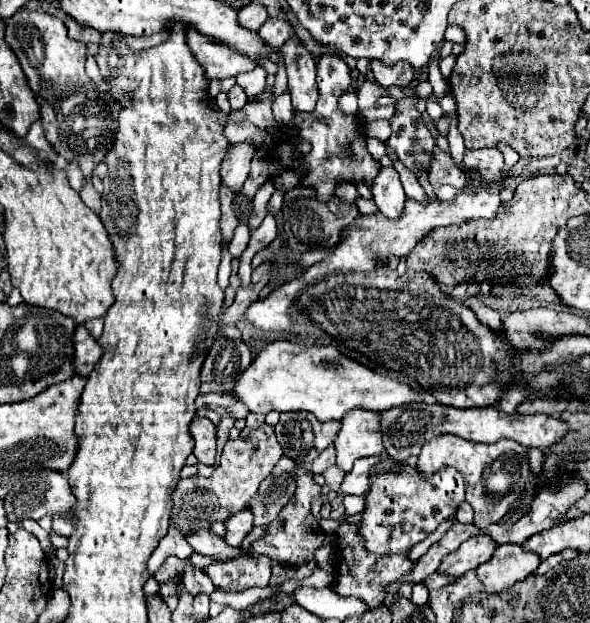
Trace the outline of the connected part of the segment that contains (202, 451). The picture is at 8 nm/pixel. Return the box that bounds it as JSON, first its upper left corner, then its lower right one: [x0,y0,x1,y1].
[190,417,216,465]

